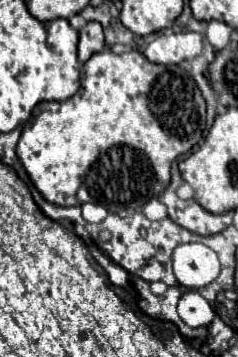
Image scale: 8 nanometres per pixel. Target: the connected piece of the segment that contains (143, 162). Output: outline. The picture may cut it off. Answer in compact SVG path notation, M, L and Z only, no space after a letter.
M104 49L100 53L94 53L82 67L82 81L80 81L80 89L74 97L66 99L66 101L42 101L32 109L32 115L28 119L28 123L22 129L20 141L18 141L18 159L22 161L26 173L30 175L34 187L44 195L46 201L52 201L54 205L82 205L82 203L98 203L102 207L106 207L110 213L134 213L140 211L144 207L146 201L150 201L152 197L158 197L164 191L164 185L168 185L170 181L170 165L172 161L190 151L204 135L204 127L206 127L206 103L202 93L198 91L194 79L178 65L156 65L150 63L144 53L140 53L138 49L126 51L126 53L114 53L112 49Z

